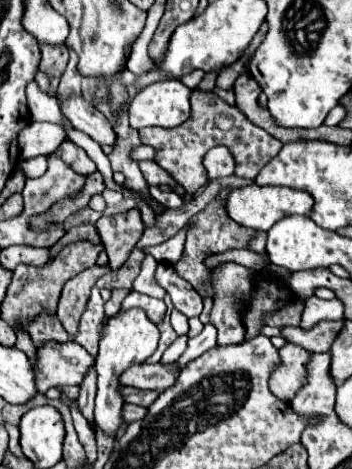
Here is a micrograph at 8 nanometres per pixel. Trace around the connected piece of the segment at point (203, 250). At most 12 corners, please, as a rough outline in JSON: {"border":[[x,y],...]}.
{"border":[[211,201],[189,219],[173,269],[205,299],[213,297],[209,255],[245,249],[257,235]]}

